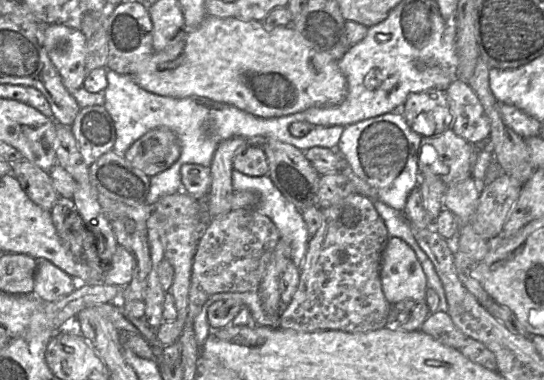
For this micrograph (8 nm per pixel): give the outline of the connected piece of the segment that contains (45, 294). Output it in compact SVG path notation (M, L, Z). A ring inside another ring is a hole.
M46 259L37 260L33 293L41 301L56 301L76 289L77 282Z

